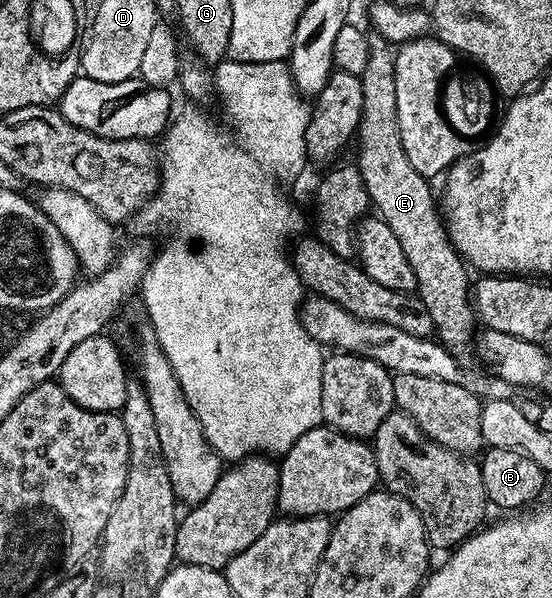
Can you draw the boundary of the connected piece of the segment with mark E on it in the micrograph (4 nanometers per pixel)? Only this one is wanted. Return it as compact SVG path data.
M377 35L369 36L368 46L370 63L366 63L366 71L359 76L364 106L358 130L358 168L375 212L390 227L390 231L394 231L398 243L402 243L402 251L406 251L406 259L410 259L410 267L414 267L415 292L430 311L440 344L451 353L464 355L473 344L478 326L474 301L470 296L470 281L468 285L470 269L452 246L445 222L438 212L437 198L436 201L432 198L429 178L418 175L410 159L406 159L402 135L398 131L398 107L394 91L397 50L391 42Z

